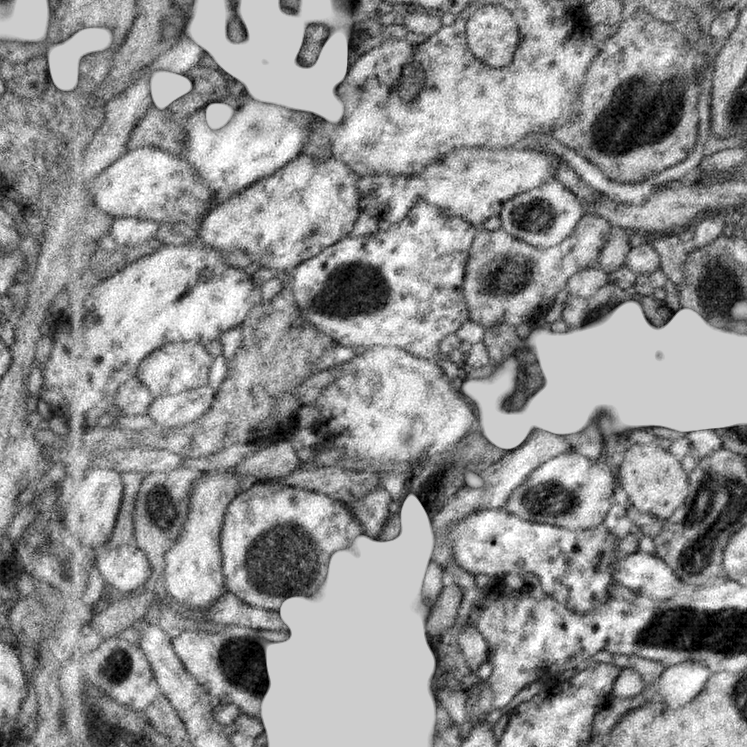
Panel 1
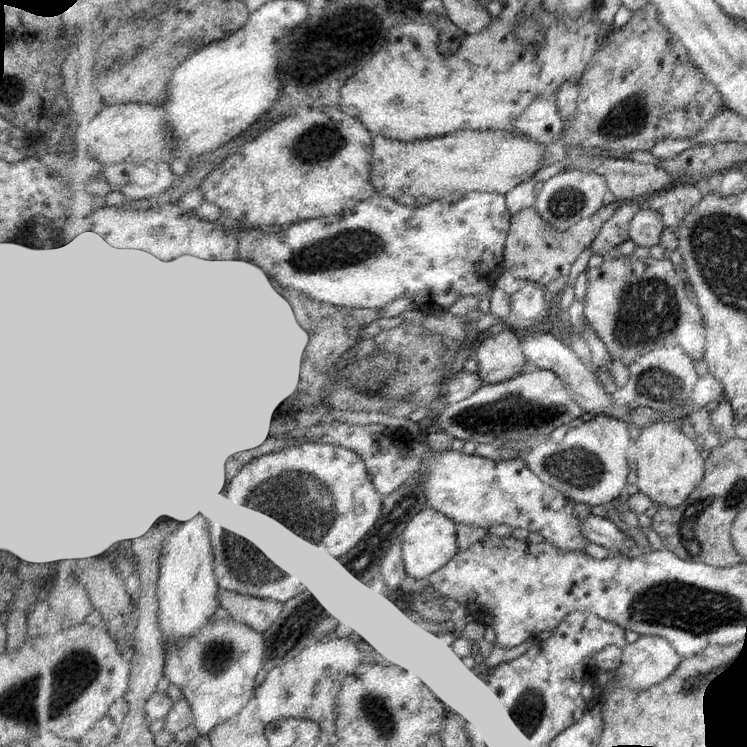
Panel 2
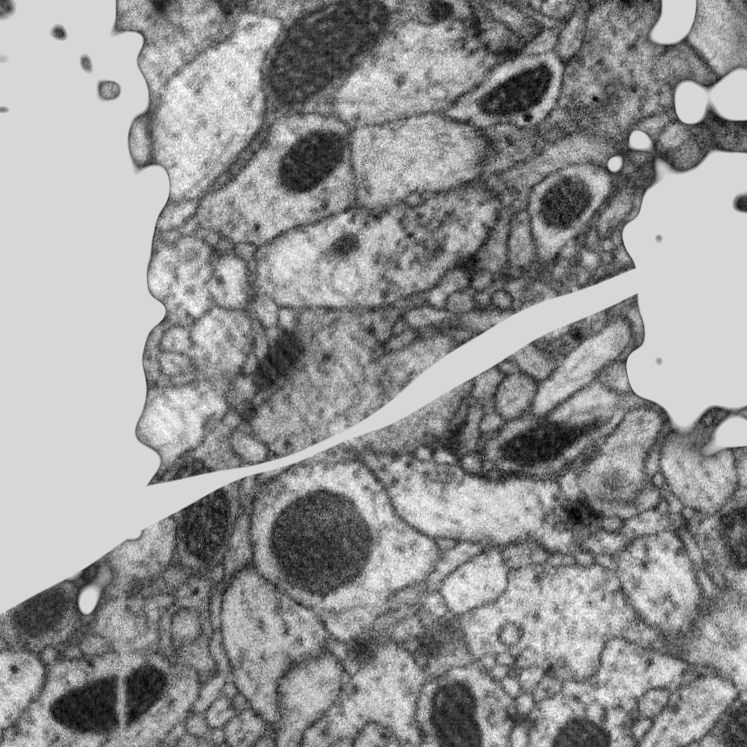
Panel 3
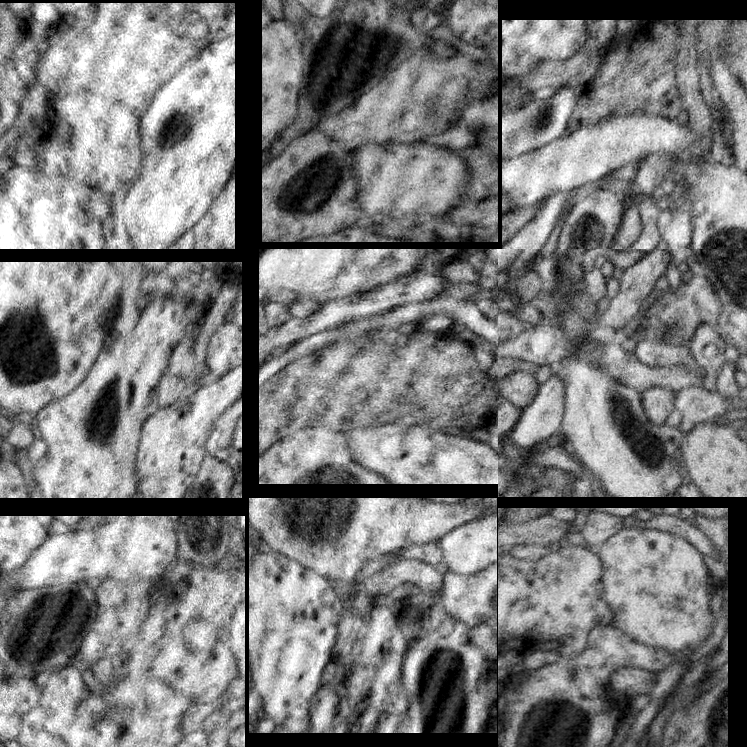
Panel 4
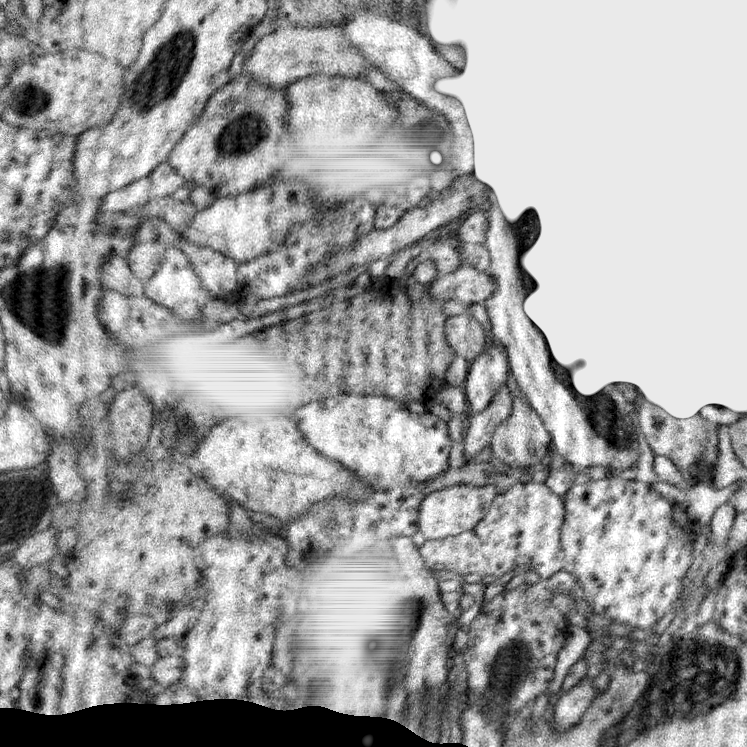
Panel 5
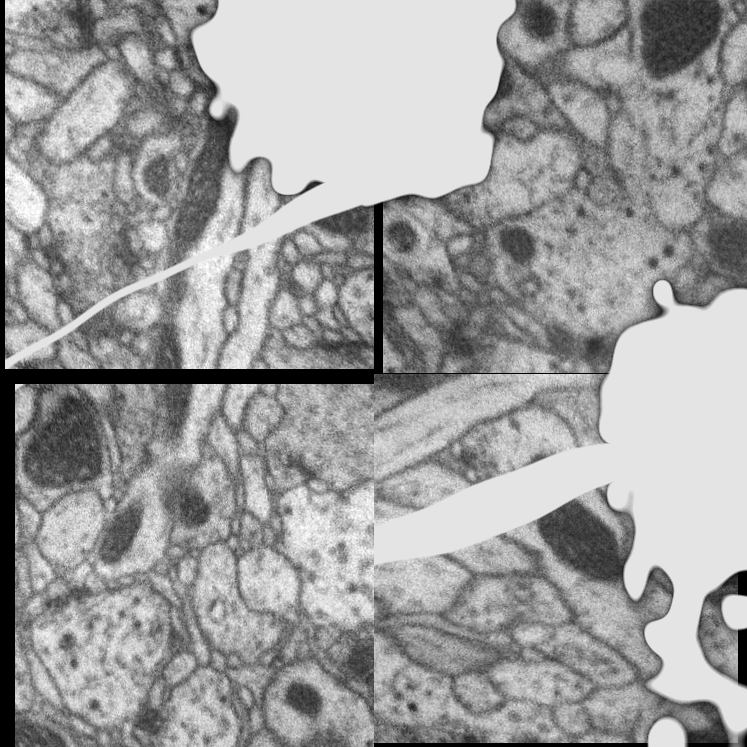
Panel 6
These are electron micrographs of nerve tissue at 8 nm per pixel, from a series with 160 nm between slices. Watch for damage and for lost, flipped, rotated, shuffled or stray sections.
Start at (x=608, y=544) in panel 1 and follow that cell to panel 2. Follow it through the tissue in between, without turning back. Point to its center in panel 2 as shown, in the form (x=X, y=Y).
(x=477, y=492)

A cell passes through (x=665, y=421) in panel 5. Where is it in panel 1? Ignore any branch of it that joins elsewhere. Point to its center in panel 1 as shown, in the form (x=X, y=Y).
(x=656, y=482)

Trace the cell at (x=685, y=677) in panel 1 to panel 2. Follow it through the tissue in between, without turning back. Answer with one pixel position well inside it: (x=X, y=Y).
(x=650, y=660)

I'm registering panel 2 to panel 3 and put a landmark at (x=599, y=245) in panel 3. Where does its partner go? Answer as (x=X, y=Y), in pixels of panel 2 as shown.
(x=593, y=250)

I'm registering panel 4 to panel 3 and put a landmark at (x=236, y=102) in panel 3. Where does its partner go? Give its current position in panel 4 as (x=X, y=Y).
(x=272, y=105)

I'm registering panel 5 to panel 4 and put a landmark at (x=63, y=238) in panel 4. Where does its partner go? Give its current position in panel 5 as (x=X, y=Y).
(x=33, y=161)

